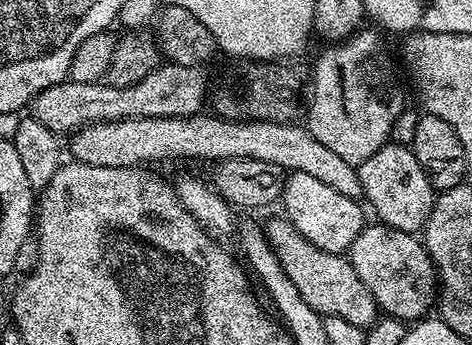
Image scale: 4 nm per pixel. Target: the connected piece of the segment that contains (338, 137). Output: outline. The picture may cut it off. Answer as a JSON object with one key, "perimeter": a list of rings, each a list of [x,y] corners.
{"perimeter":[[[358,29],[347,38],[334,42],[321,56],[317,59],[317,64],[311,67],[311,95],[313,91],[313,100],[307,103],[307,119],[309,115],[309,123],[307,122],[307,130],[315,137],[315,141],[320,141],[326,149],[332,149],[338,157],[343,157],[343,161],[351,164],[362,163],[367,161],[367,157],[371,157],[374,153],[379,153],[379,149],[383,149],[385,144],[390,142],[389,134],[391,133],[391,125],[395,125],[395,117],[399,117],[401,111],[406,110],[405,91],[401,88],[401,83],[397,80],[397,71],[393,68],[393,55],[389,52],[389,47],[385,44],[386,36],[380,30],[365,31],[366,29]]]}

